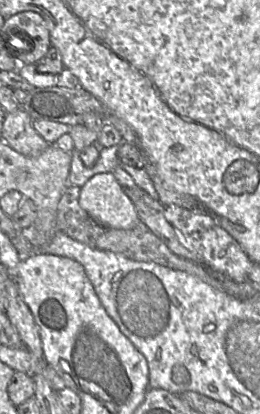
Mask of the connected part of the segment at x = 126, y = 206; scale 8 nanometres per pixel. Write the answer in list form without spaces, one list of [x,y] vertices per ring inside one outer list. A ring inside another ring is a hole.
[[[112,172],[96,174],[80,187],[79,204],[107,227],[132,229],[140,222],[134,203]]]

